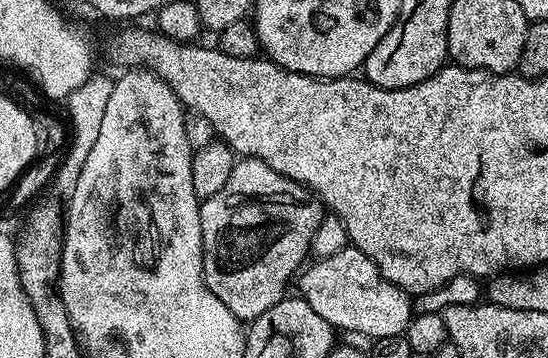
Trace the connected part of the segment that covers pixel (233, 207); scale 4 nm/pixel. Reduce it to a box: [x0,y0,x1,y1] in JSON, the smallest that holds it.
[200,157,327,321]

